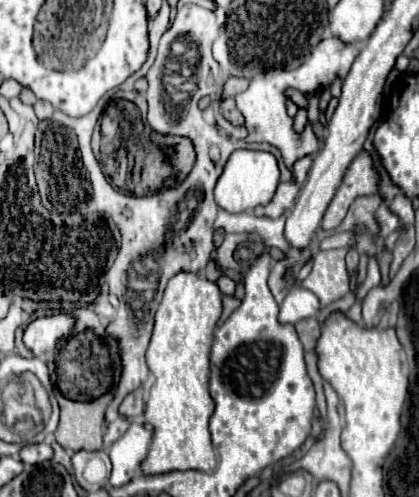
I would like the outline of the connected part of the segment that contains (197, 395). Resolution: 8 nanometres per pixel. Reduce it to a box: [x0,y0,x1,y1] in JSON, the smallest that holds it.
[141,273,221,475]

